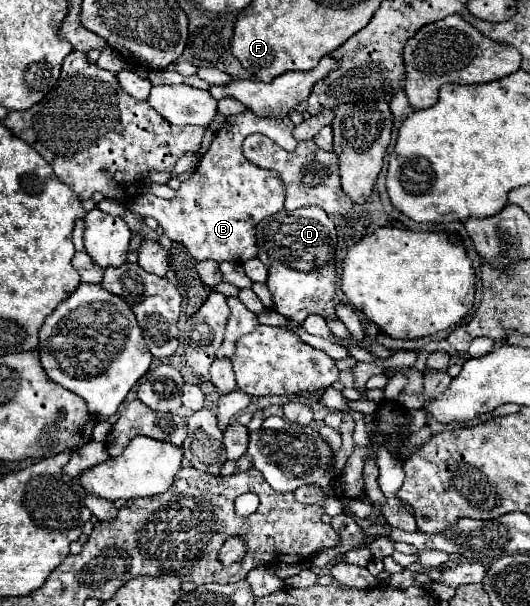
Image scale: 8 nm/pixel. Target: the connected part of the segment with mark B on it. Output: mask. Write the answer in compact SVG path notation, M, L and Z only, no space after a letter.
M242 111L238 115L230 115L224 123L224 127L214 133L214 139L210 143L210 149L206 151L206 155L200 159L200 165L196 167L196 171L192 173L192 177L188 181L184 181L176 193L174 199L160 199L152 193L140 193L138 199L134 199L128 207L130 211L142 215L142 217L154 217L166 231L166 235L172 241L182 243L188 253L196 259L196 261L206 261L212 259L216 263L222 261L248 261L256 257L256 239L254 239L254 227L264 219L270 217L278 211L282 211L284 207L284 183L278 179L278 173L270 171L270 169L262 169L254 163L248 163L248 159L242 153L242 141L250 135L250 133L262 133L266 137L270 137L276 145L280 145L282 149L294 151L296 149L296 139L292 137L294 131L294 123L290 121L290 117L258 117L252 111Z

